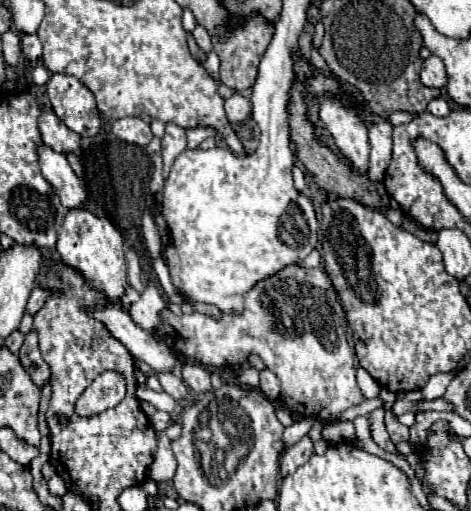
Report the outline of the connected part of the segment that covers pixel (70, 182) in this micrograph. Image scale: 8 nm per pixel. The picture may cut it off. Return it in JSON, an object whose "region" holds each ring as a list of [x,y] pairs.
{"region":[[[42,145],[38,149],[40,155],[40,169],[46,181],[52,185],[56,195],[60,197],[66,209],[78,209],[86,201],[86,191],[66,161],[66,155],[52,151],[50,147]]]}

